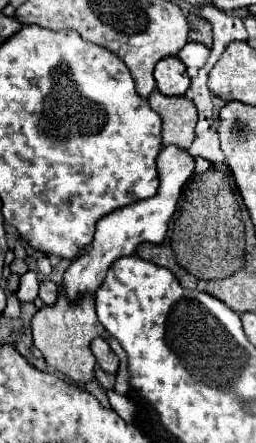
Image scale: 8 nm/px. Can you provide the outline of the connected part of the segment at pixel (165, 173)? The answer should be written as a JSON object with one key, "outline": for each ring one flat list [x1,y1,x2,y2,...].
{"outline":[[171,145,171,147,163,147,159,157,157,157,157,171,159,171,159,189,153,197,145,199,145,201,135,201,133,205,115,209,115,213,105,215,103,219,99,219,97,229,95,229,95,237,91,247,87,249,89,253,77,257,69,269,63,275,63,293,67,295,67,299,71,303,75,303,77,299,83,299,85,295,93,295,103,279,105,273,109,269,109,265,123,257,123,255,133,255,135,249,139,247,139,243,161,243,165,239,167,233,167,223,175,211,175,205,179,201,179,193,185,185,185,181,191,177,193,173,193,157,187,151,179,151,179,147]]}

